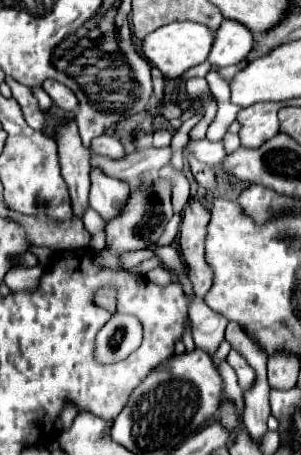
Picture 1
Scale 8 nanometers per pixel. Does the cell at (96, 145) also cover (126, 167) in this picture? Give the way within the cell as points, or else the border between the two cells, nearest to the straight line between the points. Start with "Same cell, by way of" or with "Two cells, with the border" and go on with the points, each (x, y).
Two cells, with the border (91, 154), (95, 153), (109, 158), (121, 159), (126, 156), (128, 150)

